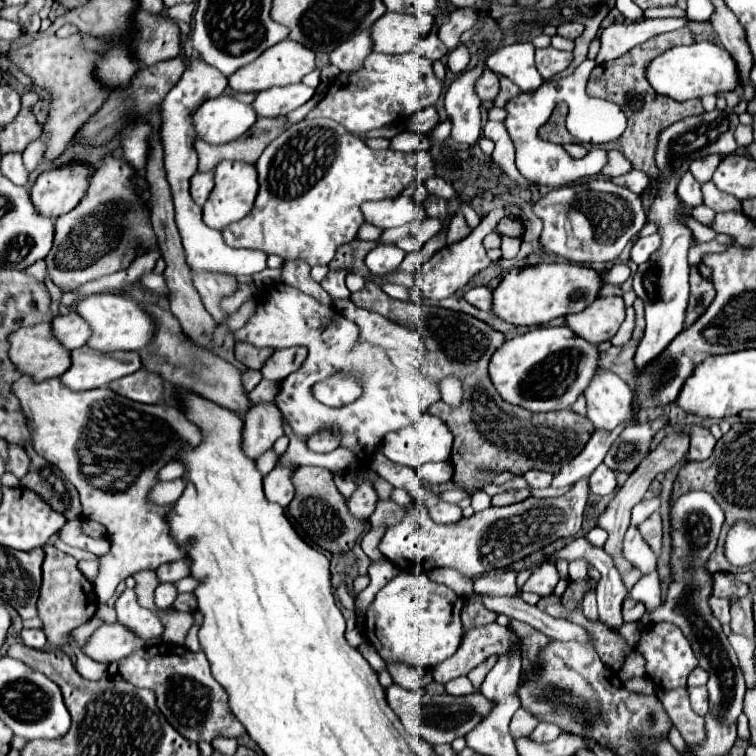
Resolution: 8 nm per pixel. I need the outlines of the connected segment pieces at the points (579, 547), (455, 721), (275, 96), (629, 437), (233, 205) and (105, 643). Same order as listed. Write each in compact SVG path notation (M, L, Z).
M584 537L574 539L570 545L566 545L562 551L556 553L556 559L562 559L562 557L568 557L570 561L586 559L600 571L601 579L596 588L598 613L608 627L620 627L624 623L622 603L628 595L628 589L624 587L620 573L612 563L612 557L604 549L592 547Z
M474 691L472 695L464 697L454 697L454 695L422 695L422 711L424 711L424 725L428 727L426 731L426 741L430 745L442 745L442 743L452 743L456 737L464 737L468 731L472 731L482 717L488 715L492 709L492 701L488 701L480 691Z
M294 83L288 87L272 87L266 91L260 91L256 95L256 101L252 103L258 117L276 117L276 115L288 115L290 111L298 109L306 101L310 101L314 95L314 89L304 83Z
M660 417L654 423L644 423L644 425L630 425L626 427L618 439L612 443L604 463L612 471L624 471L632 473L638 463L648 455L650 439L656 435L656 431L668 423L668 417Z
M222 161L214 171L214 181L216 181L214 199L208 199L204 205L204 223L222 231L224 227L240 221L244 215L252 211L258 195L258 173L254 165Z
M114 623L114 625L100 625L90 641L84 647L84 653L100 663L112 663L112 661L120 661L128 655L132 655L132 651L144 649L152 645L148 639L140 639L140 635L136 635L134 631L128 631L124 625Z

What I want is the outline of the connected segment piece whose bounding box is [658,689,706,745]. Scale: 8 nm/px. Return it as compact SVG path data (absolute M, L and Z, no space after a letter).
M660 689L658 699L662 701L668 717L672 719L672 725L680 731L680 735L688 745L704 743L704 735L706 735L704 717L692 711L686 689L672 689L672 691Z

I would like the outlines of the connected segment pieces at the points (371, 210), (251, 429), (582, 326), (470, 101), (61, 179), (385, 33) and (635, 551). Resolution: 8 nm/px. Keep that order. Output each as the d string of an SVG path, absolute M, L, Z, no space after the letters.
M400 195L396 199L382 199L382 201L370 201L362 205L364 219L380 229L390 227L402 227L408 223L420 223L424 221L424 209L412 201L406 195Z
M274 403L254 405L244 417L242 451L256 461L264 451L272 449L274 441L282 435L282 415L278 407Z
M600 297L582 313L566 317L568 327L578 335L598 345L610 341L626 317L622 297Z
M484 63L476 69L460 75L446 91L446 111L452 119L450 139L456 143L474 143L480 139L480 99L474 93L474 81L478 79Z
M70 161L62 167L38 175L32 187L32 203L46 217L60 217L72 211L88 191L92 167L82 161Z
M386 13L372 25L374 51L406 53L420 39L428 37L436 17L430 13Z
M628 527L628 531L626 531L622 555L624 555L624 559L630 559L630 563L642 571L642 575L652 573L656 569L656 555L644 543L644 539L636 527Z

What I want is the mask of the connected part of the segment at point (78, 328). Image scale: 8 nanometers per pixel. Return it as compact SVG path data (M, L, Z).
M72 311L66 317L58 315L52 321L52 329L54 329L58 341L70 351L84 347L92 335L92 329L88 327L88 323L84 323L84 319L80 319L80 315L76 311Z

